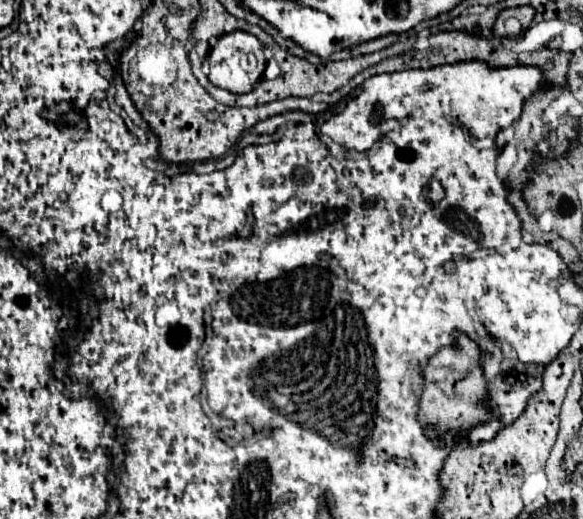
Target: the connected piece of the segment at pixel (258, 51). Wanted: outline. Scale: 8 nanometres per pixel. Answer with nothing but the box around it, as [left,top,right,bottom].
[207,32,265,94]

